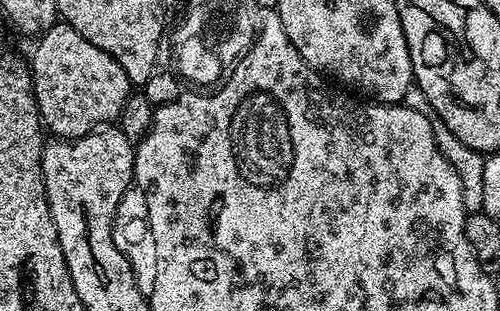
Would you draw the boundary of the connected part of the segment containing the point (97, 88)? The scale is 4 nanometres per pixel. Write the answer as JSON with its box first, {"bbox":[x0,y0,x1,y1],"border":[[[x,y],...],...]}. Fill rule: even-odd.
{"bbox":[28,21,132,139],"border":[[[64,21],[47,29],[35,43],[38,44],[34,47],[34,56],[29,56],[28,66],[34,77],[34,96],[38,102],[38,111],[42,115],[45,130],[51,136],[79,139],[82,135],[89,135],[91,131],[117,120],[122,113],[122,106],[126,104],[126,98],[132,93],[132,84],[124,69],[120,69],[111,55],[92,45],[92,41],[80,37],[80,33],[76,33],[76,29],[72,29]]]}

